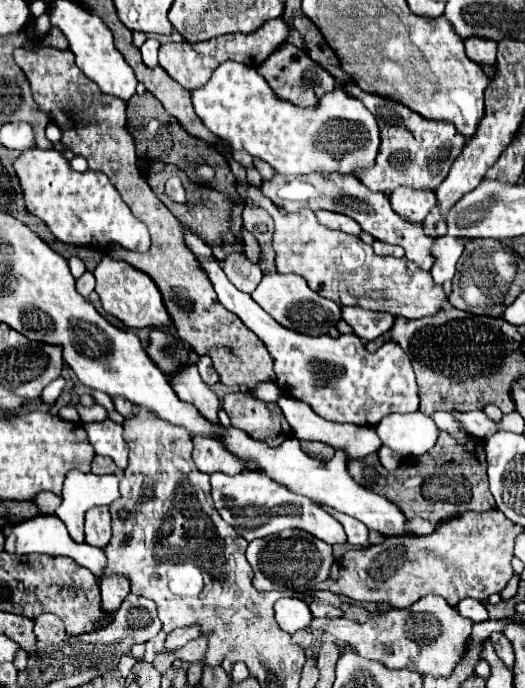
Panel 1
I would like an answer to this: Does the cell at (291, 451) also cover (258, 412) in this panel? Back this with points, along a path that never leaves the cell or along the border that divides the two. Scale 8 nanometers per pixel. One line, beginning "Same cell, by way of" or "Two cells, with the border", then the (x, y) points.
Two cells, with the border (233, 427), (243, 429), (243, 432), (249, 433), (249, 436), (252, 436), (255, 440), (265, 442), (271, 448), (277, 448), (285, 440), (292, 437)

